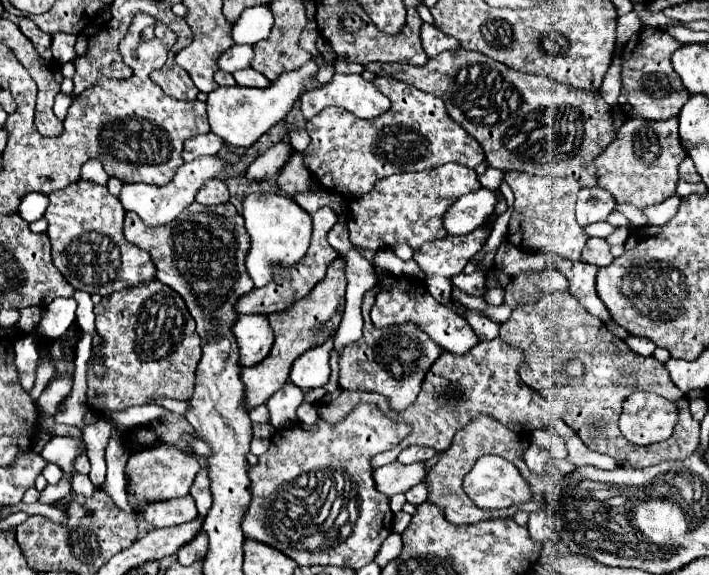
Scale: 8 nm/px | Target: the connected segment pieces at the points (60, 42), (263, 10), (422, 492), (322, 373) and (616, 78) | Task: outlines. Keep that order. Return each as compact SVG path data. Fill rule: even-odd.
M55 33L51 35L51 51L53 51L53 59L57 59L59 63L67 63L73 61L75 55L75 35L67 35L67 33Z
M267 5L261 7L249 7L243 11L241 19L233 25L231 37L235 43L255 45L269 37L269 31L273 27L273 17Z
M423 479L421 483L417 483L415 487L411 487L407 493L405 493L407 501L413 503L413 505L419 505L427 499L427 479Z
M330 336L323 345L313 347L297 357L291 365L291 383L299 385L303 391L323 387L329 381L329 351L334 348L334 336Z
M619 57L613 59L613 63L611 63L611 67L609 67L609 71L603 79L603 85L601 85L599 93L611 107L617 105L617 97L621 93L621 59Z

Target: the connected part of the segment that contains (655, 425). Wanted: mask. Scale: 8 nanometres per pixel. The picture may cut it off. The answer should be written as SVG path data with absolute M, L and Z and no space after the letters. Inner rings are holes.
M633 393L623 401L619 419L621 433L635 445L667 441L677 423L677 407L653 393Z

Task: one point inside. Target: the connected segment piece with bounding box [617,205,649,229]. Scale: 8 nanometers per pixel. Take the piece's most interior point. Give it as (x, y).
(636, 219)

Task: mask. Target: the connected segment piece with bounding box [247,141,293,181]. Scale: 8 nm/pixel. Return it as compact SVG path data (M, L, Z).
M275 143L271 149L267 149L263 155L259 155L247 169L247 177L253 179L253 181L259 181L263 177L275 177L283 167L285 163L289 161L291 157L291 145L289 143Z

